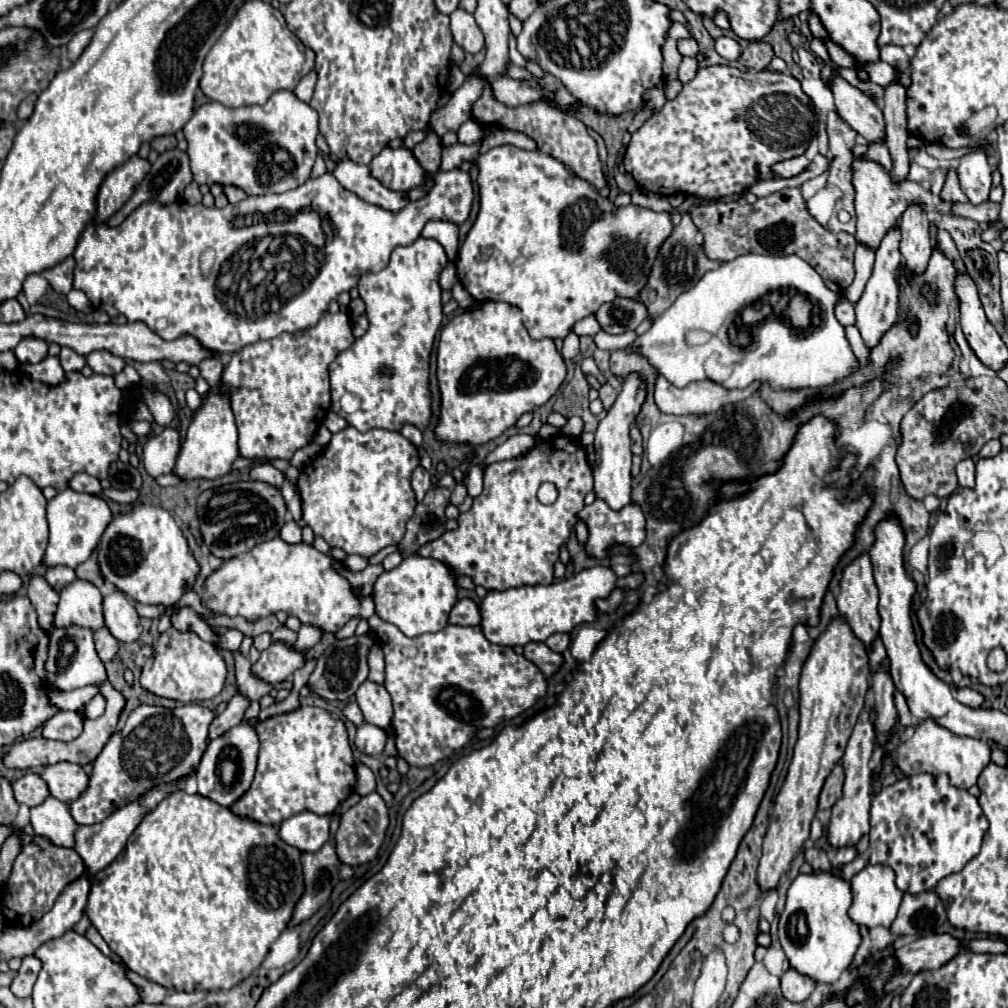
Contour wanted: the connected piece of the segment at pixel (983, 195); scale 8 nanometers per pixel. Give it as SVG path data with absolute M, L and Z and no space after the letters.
M969 152L959 158L957 176L961 190L967 194L971 204L979 204L989 198L991 192L991 168L983 152Z

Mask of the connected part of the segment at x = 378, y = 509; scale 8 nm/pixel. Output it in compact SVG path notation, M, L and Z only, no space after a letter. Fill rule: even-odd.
M351 426L343 428L333 434L329 446L301 470L297 480L303 504L301 526L307 524L329 546L339 546L347 554L365 558L385 546L397 544L417 504L411 488L411 472L417 466L417 448L399 432L383 428L367 432L359 432Z

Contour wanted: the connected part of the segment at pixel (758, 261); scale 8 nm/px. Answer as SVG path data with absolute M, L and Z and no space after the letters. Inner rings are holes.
M743 254L705 272L691 290L683 292L659 318L655 318L653 326L639 336L631 348L647 356L657 372L677 388L695 380L713 380L723 388L747 388L755 380L765 380L773 390L825 388L859 372L859 362L845 338L845 328L833 314L835 304L843 298L845 296L839 292L829 290L815 268L799 256ZM779 288L795 288L807 294L809 302L819 306L819 324L809 324L807 330L795 332L789 320L771 316L765 318L759 328L751 328L751 346L741 348L731 344L727 328L743 306ZM697 330L709 332L707 342L689 344L687 334Z

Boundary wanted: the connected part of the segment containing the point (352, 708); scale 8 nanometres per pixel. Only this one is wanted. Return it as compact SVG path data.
M347 702L347 706L343 708L343 714L347 720L351 720L355 726L361 726L363 724L363 714L357 706L357 702Z

